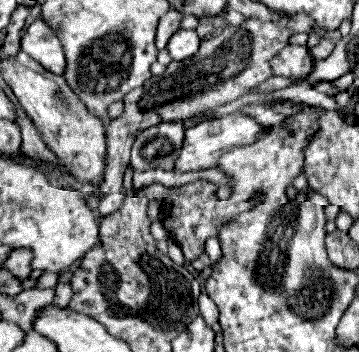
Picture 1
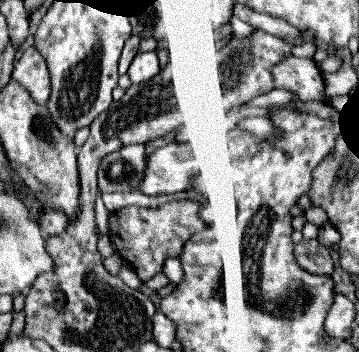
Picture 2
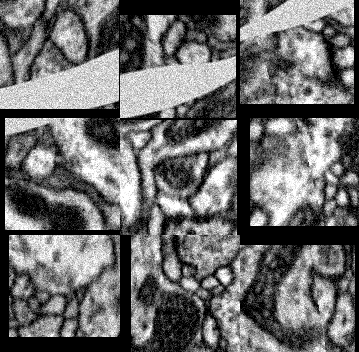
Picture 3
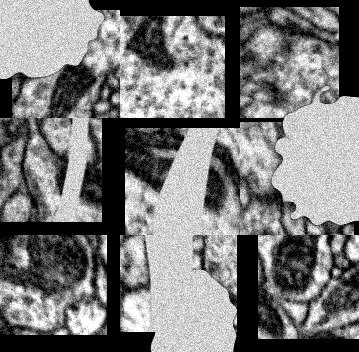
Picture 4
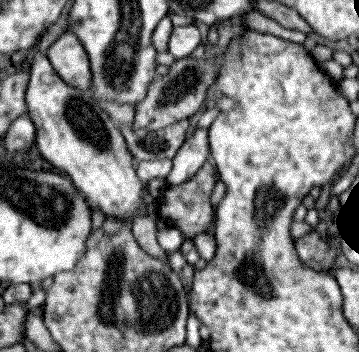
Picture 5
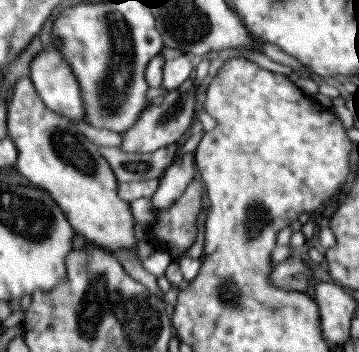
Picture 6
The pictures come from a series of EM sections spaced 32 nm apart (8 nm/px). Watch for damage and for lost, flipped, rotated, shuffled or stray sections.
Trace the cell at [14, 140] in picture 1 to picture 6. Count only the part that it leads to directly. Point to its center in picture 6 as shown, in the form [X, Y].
[5, 155]

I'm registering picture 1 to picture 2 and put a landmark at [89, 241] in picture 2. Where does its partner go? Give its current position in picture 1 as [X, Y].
[143, 222]

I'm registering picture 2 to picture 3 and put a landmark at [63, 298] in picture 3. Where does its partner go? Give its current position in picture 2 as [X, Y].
[6, 299]

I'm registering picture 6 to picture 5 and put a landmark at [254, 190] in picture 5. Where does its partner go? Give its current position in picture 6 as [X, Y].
[243, 210]

